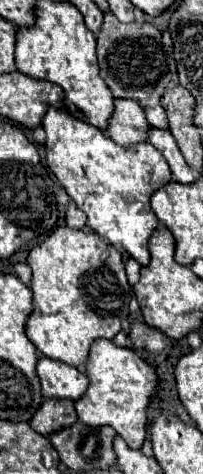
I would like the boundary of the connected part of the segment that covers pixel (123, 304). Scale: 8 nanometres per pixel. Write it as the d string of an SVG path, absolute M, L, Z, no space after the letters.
M57 226L47 240L43 240L29 252L27 262L33 270L33 282L31 282L33 314L27 320L29 340L37 346L37 350L43 356L83 370L93 340L99 338L113 340L115 334L121 330L121 322L129 316L129 302L133 296L133 288L129 286L125 276L123 254L93 232L87 234L85 230Z

